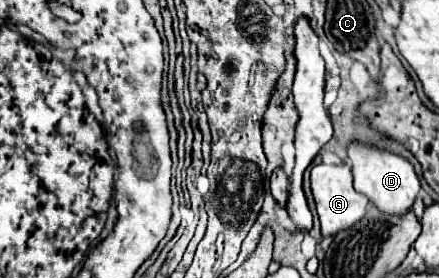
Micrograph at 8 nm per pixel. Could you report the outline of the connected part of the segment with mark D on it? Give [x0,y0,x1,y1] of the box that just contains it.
[349,145,421,215]

